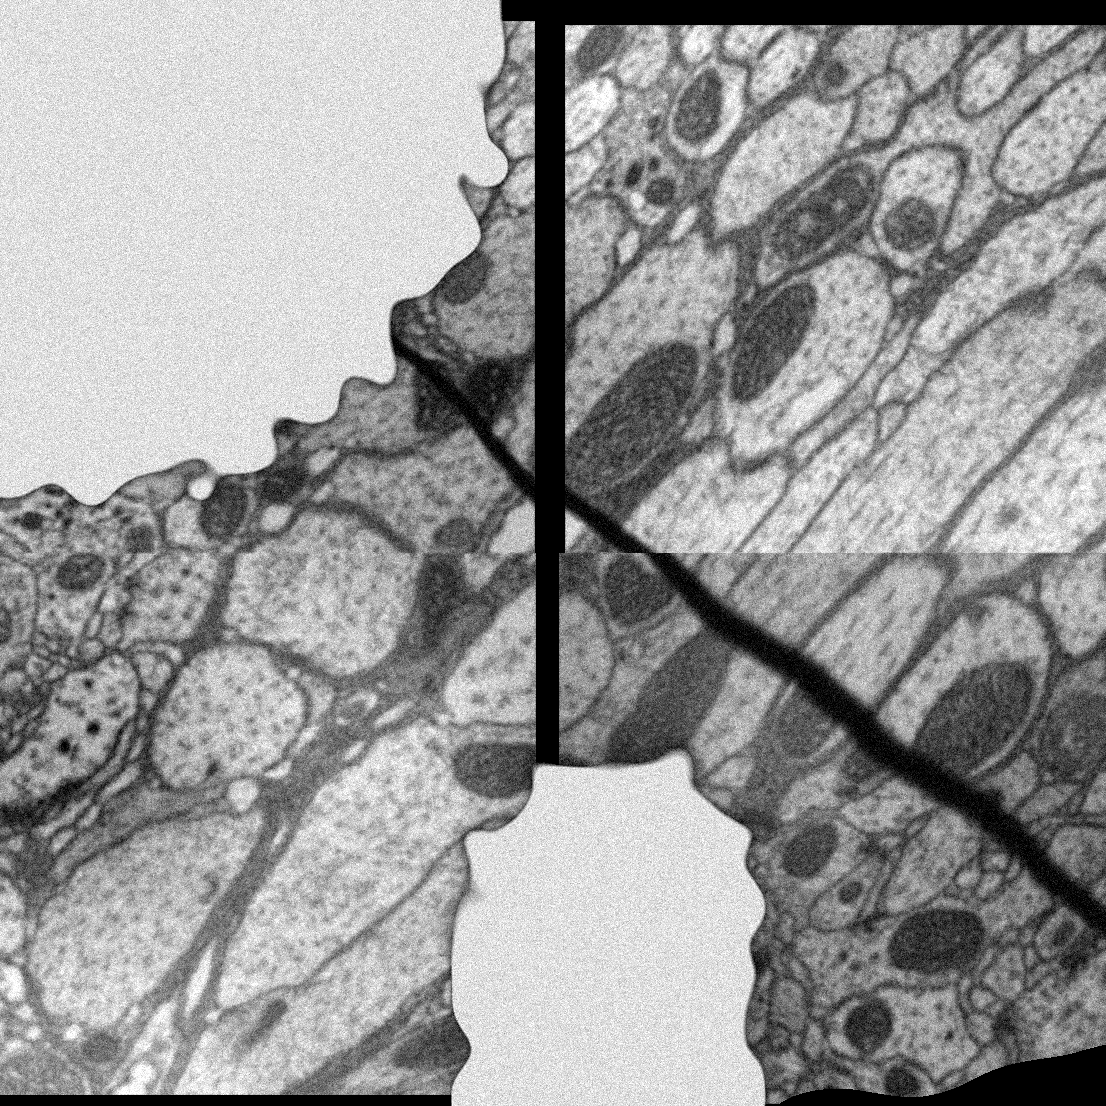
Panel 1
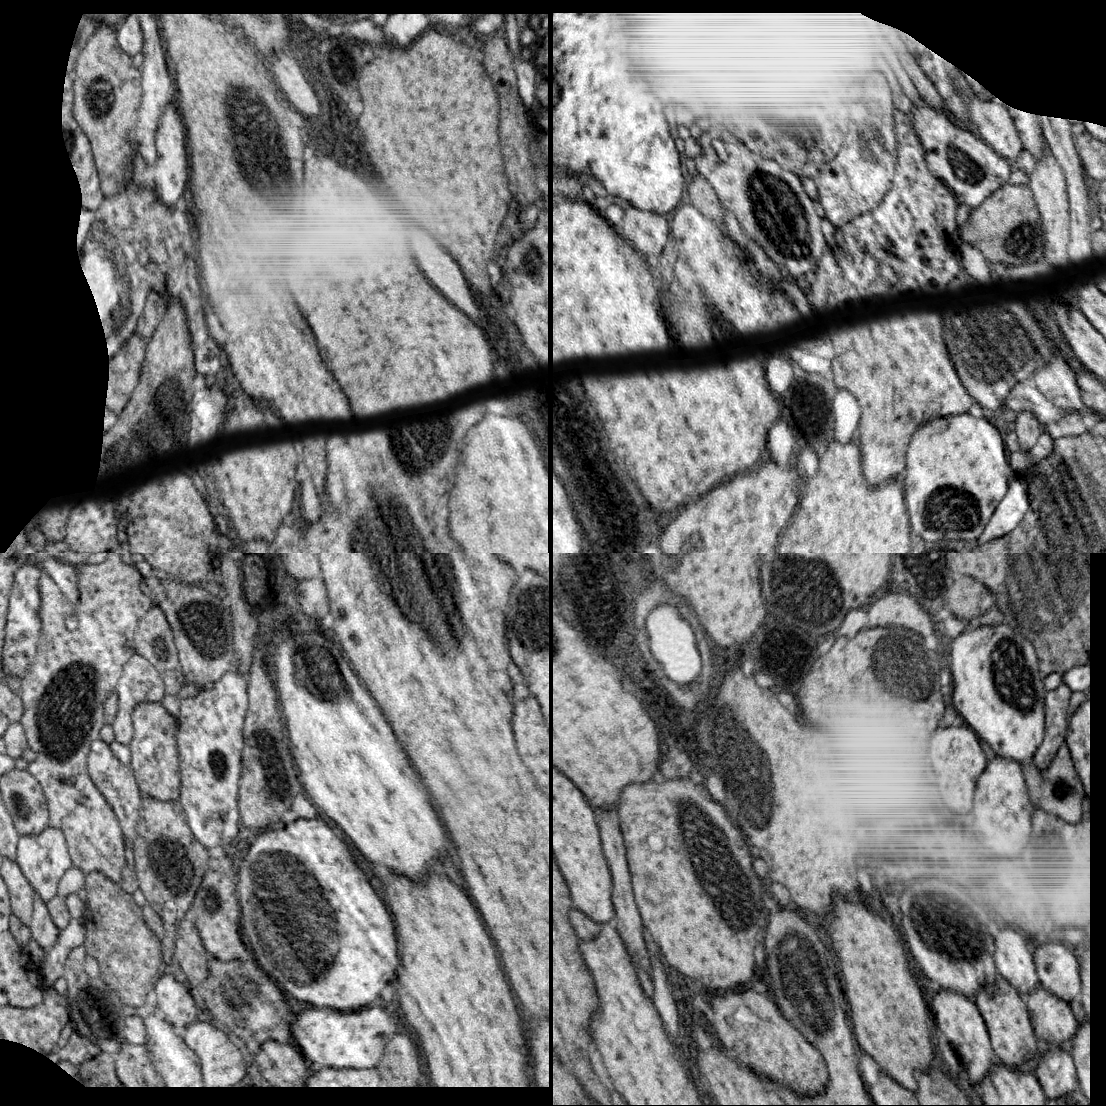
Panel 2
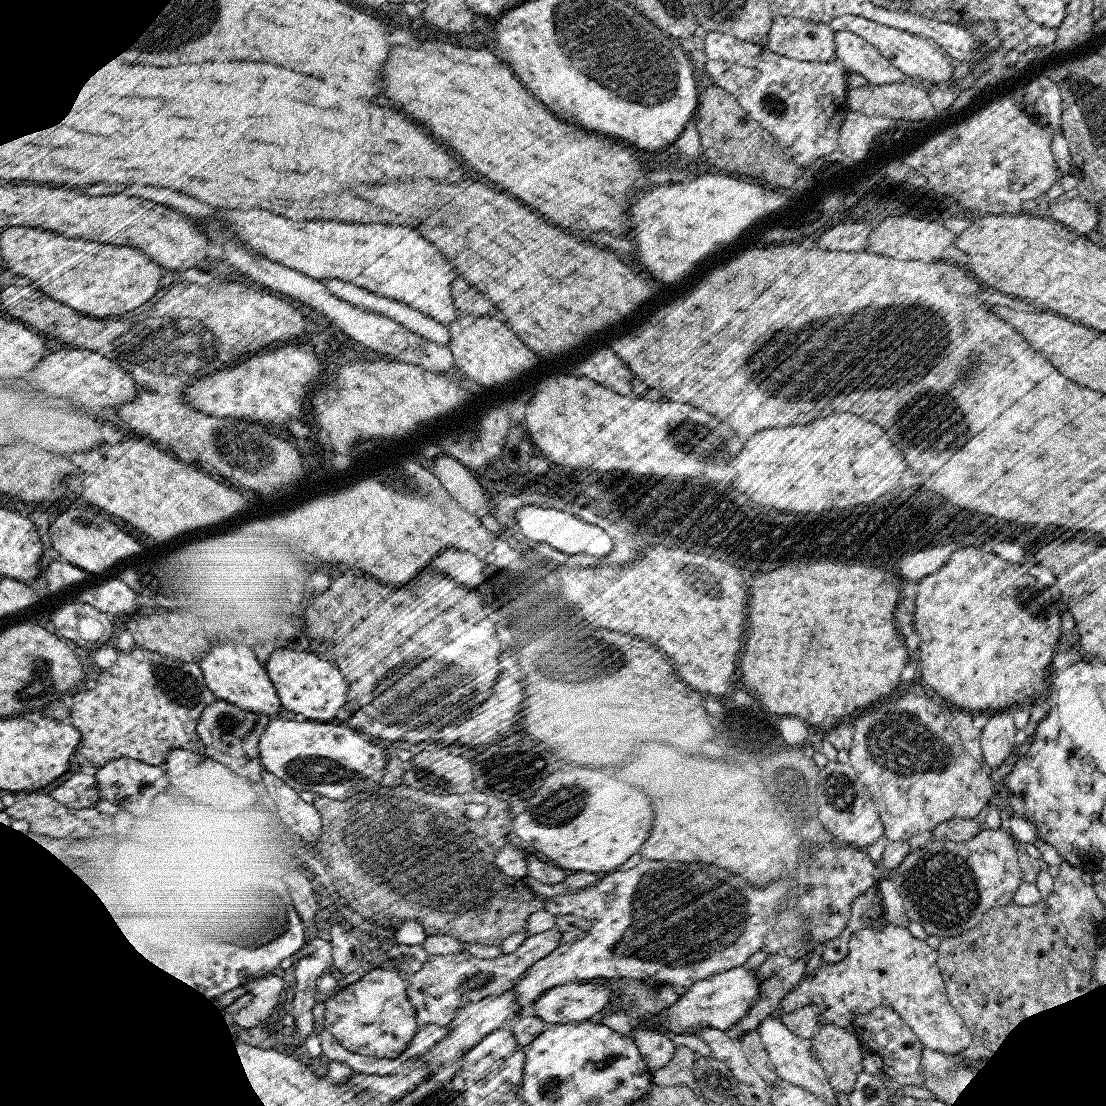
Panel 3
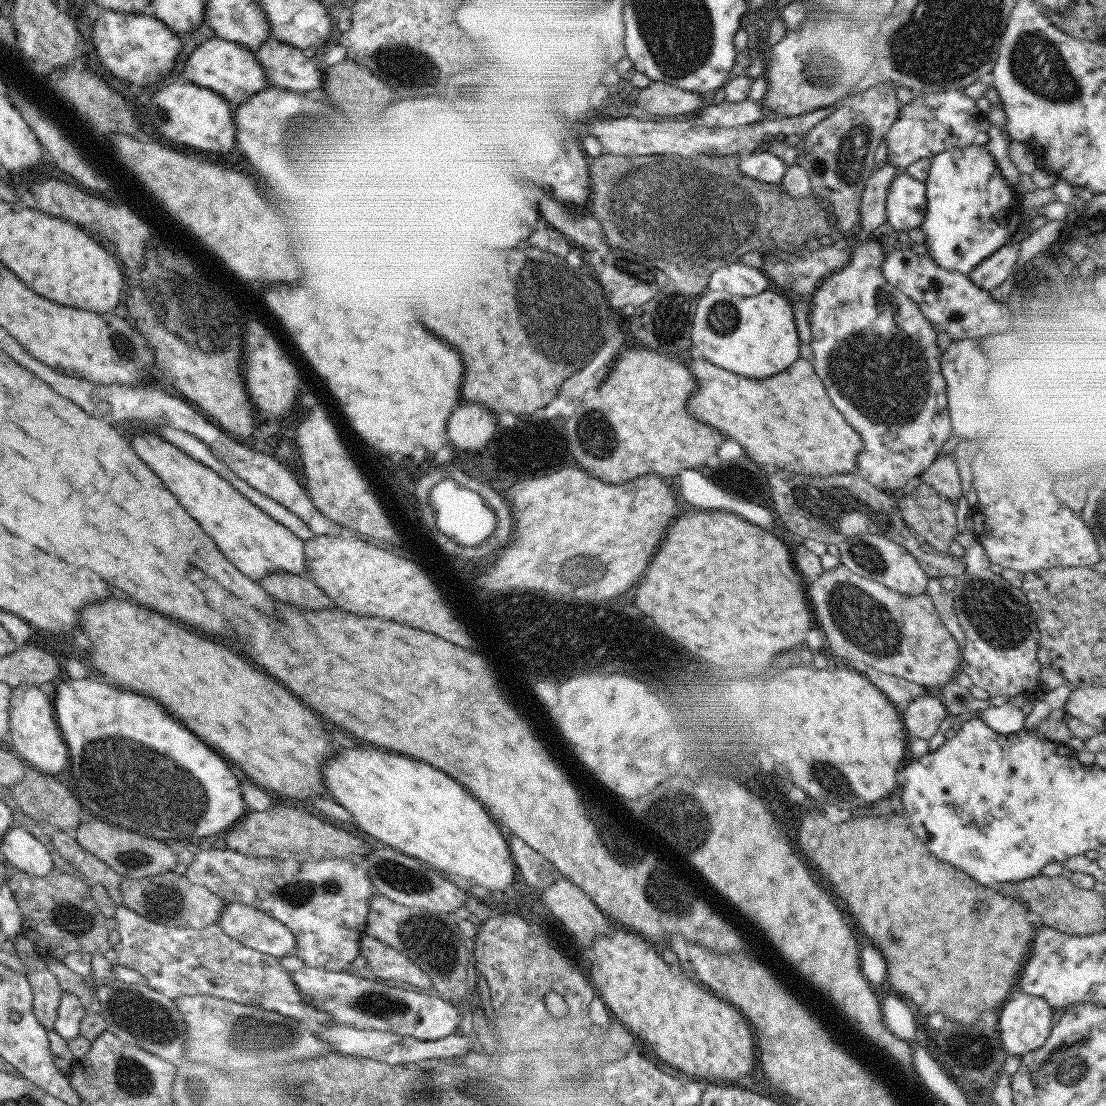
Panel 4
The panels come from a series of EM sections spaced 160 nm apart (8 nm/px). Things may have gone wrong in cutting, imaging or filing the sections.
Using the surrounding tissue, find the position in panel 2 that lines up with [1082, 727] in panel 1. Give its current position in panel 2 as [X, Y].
[242, 995]

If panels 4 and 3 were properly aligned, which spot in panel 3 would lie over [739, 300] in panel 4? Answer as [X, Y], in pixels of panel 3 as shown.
[532, 834]

